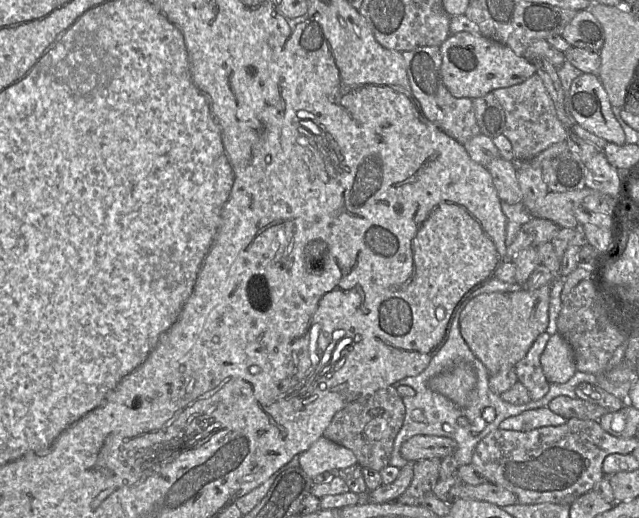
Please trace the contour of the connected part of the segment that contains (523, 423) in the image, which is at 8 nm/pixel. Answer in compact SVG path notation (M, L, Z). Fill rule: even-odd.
M547 406L527 410L519 415L506 418L499 424L499 428L514 431L530 431L546 426L559 426L566 422L566 418L554 413Z

